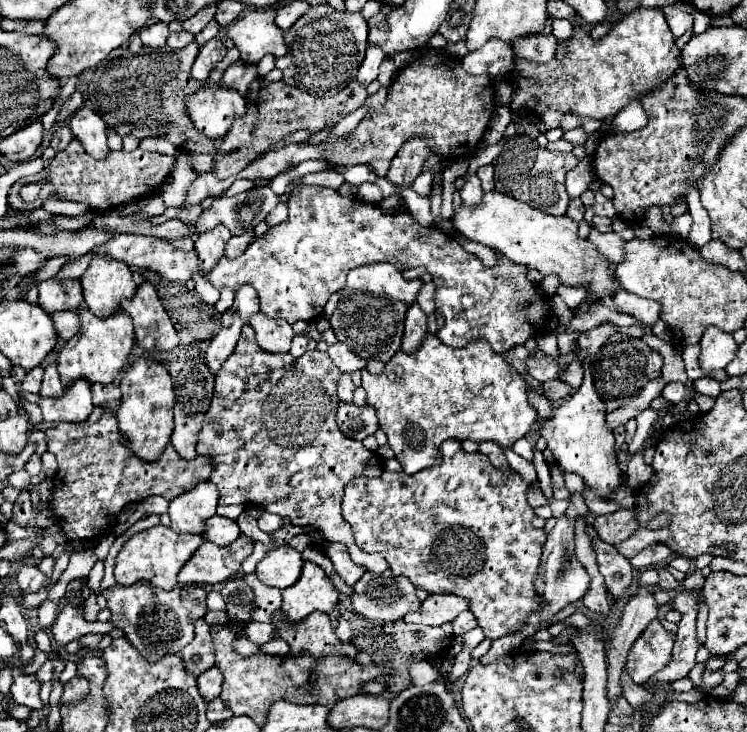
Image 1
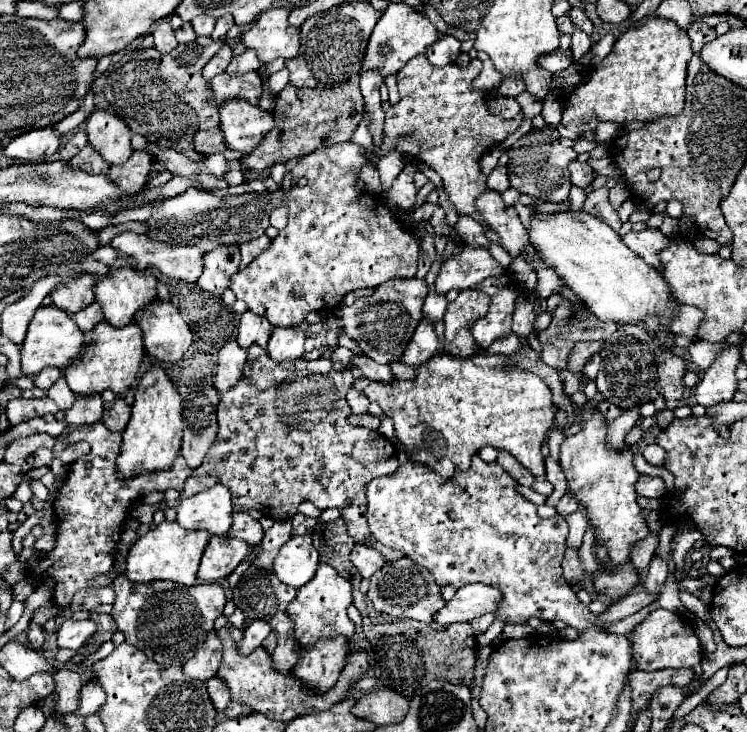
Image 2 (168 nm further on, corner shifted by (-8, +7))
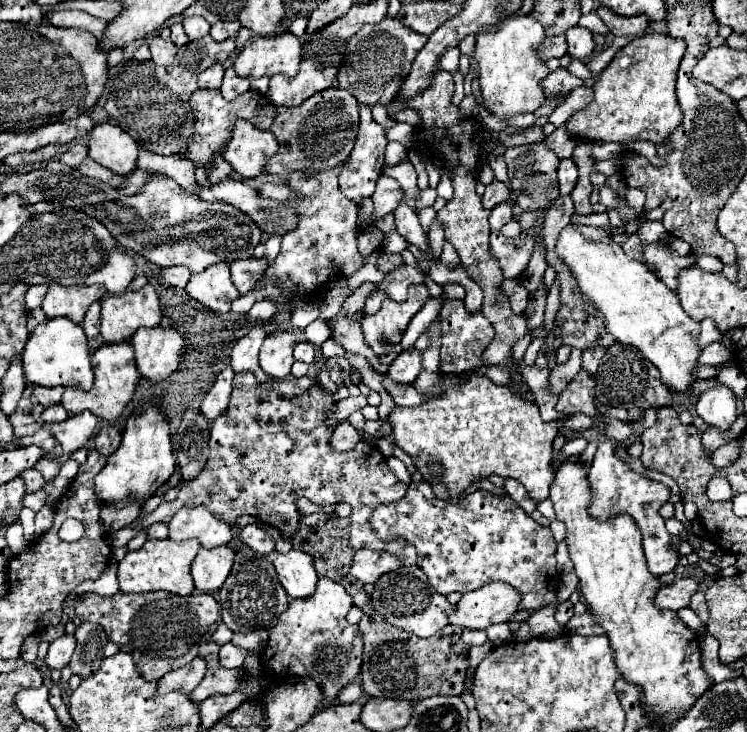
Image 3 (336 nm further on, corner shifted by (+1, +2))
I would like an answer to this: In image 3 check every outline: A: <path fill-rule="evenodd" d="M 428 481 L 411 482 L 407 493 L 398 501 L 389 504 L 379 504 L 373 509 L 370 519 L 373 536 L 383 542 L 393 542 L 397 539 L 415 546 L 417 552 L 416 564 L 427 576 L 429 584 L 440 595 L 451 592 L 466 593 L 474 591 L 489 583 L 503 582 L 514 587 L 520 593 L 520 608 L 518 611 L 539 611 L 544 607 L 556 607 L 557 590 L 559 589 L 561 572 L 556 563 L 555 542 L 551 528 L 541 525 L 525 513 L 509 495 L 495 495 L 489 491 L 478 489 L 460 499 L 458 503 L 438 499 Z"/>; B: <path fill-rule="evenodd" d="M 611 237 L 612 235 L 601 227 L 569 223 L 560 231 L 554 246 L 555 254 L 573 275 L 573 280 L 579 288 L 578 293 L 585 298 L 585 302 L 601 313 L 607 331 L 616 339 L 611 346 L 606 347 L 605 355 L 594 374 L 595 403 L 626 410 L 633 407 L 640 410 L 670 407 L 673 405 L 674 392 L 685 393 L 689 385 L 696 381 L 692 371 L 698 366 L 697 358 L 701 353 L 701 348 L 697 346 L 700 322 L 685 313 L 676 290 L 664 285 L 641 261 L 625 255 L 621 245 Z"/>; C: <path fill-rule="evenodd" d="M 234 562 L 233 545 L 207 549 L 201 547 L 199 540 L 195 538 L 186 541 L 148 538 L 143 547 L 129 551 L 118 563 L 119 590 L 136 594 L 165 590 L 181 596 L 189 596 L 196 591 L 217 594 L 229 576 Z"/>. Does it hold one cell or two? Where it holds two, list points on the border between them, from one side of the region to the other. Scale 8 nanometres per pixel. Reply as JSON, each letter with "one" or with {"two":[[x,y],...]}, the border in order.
{"A":"one","B":{"two":[[616,341],[619,340],[622,343],[632,344],[658,371],[660,380],[674,391]]},"C":{"two":[[200,546],[190,564],[190,575],[197,590]]}}

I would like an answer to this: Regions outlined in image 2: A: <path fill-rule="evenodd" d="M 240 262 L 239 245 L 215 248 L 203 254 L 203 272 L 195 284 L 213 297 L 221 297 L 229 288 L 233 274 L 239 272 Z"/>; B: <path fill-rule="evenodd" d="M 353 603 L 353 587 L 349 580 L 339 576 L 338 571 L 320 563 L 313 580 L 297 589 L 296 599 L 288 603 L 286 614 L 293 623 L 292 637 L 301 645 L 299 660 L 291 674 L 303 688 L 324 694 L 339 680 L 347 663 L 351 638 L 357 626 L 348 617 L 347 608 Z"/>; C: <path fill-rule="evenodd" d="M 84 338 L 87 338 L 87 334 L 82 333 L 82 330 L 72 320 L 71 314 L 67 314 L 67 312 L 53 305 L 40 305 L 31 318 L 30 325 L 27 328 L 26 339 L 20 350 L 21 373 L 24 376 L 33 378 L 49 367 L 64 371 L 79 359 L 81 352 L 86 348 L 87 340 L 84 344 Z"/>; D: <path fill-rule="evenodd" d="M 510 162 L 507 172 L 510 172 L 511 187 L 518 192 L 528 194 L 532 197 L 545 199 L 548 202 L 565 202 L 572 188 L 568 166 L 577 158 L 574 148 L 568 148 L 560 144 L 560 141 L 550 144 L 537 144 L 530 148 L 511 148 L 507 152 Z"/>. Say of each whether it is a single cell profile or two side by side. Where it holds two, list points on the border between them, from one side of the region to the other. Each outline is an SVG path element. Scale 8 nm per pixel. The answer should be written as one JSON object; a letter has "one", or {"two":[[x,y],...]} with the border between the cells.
{"A":"one","B":{"two":[[350,641],[346,637],[338,635],[332,638],[320,639],[312,647],[301,649]]},"C":"one","D":"one"}

